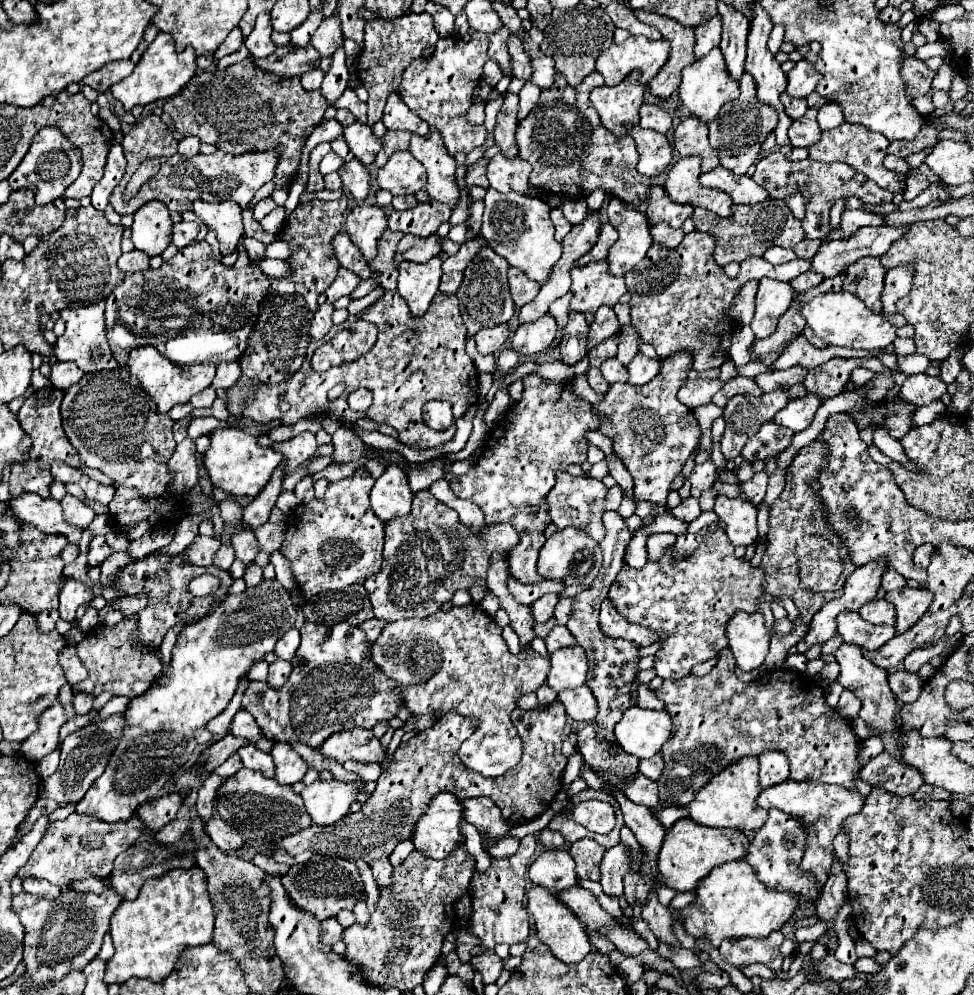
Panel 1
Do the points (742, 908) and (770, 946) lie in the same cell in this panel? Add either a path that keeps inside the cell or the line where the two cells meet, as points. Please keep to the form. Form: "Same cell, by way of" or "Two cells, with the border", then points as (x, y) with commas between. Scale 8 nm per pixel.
Two cells, with the border (718, 949), (721, 946), (722, 940), (725, 939), (747, 937), (761, 938), (769, 936), (774, 930), (780, 929)

